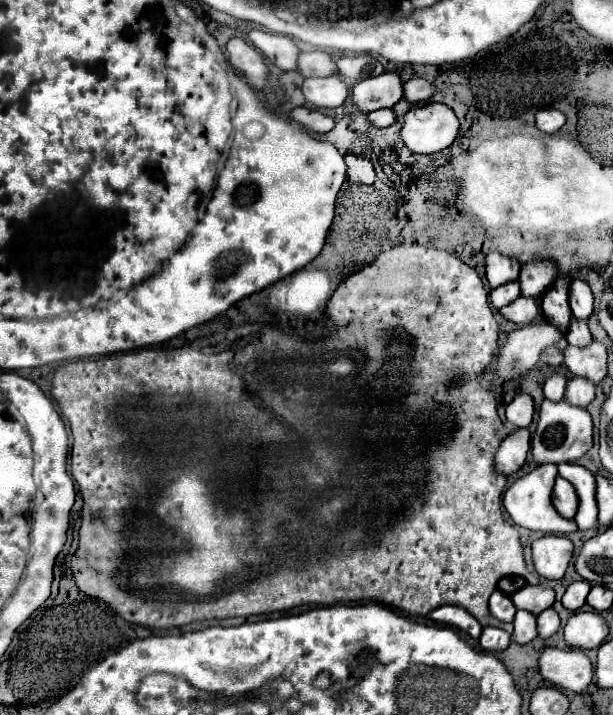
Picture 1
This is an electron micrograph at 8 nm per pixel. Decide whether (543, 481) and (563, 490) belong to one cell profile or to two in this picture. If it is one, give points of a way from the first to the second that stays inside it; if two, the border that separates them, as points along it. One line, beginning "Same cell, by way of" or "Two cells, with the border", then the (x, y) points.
Two cells, with the border (559, 474), (555, 480), (551, 500), (554, 504), (555, 510), (560, 515), (562, 515), (562, 517), (565, 517), (566, 519), (573, 519)

